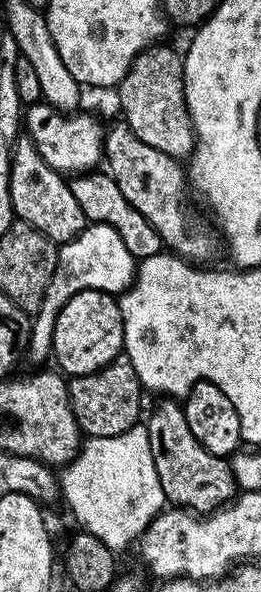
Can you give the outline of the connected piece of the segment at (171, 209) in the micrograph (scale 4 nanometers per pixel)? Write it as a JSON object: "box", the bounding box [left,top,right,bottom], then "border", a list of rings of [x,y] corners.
{"box":[103,123,218,267],"border":[[[118,123],[104,130],[103,161],[106,166],[109,164],[107,172],[119,191],[123,191],[123,199],[127,199],[127,203],[131,203],[131,207],[135,207],[135,211],[139,211],[139,215],[155,227],[166,250],[197,267],[212,259],[218,241],[214,230],[205,229],[202,233],[189,230],[189,205],[185,202],[187,175],[178,158],[143,143],[143,139],[139,139],[129,125]]]}

